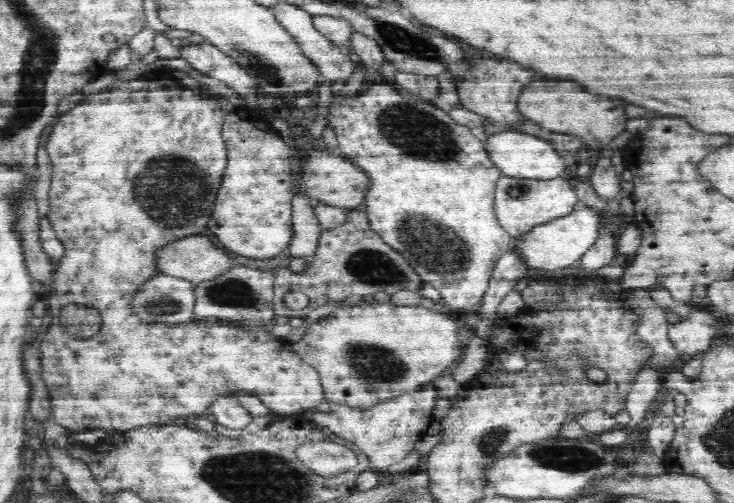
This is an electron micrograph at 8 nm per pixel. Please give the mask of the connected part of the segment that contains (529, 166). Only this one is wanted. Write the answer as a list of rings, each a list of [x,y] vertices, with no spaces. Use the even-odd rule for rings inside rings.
[[[504,130],[496,131],[487,136],[484,143],[487,156],[491,164],[498,168],[499,172],[511,177],[531,179],[552,179],[558,175],[566,176],[566,160],[556,152],[552,143],[546,142],[530,134],[520,131]]]

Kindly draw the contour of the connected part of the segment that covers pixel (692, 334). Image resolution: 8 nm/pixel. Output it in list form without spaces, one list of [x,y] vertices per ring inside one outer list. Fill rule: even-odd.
[[[693,303],[692,312],[687,318],[676,324],[669,324],[668,337],[677,348],[678,354],[688,358],[710,349],[710,344],[712,344],[717,330],[718,320],[710,313],[702,311],[700,304]]]

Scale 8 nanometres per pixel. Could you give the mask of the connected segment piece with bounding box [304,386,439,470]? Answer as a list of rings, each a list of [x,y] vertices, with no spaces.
[[[432,386],[421,387],[410,396],[394,397],[365,409],[355,409],[346,405],[336,406],[328,413],[308,409],[304,411],[304,418],[312,420],[314,424],[327,426],[335,436],[358,446],[359,450],[368,456],[370,470],[386,470],[392,464],[404,460],[406,455],[414,450],[416,442],[427,435],[433,418],[432,410],[438,397],[436,389]]]

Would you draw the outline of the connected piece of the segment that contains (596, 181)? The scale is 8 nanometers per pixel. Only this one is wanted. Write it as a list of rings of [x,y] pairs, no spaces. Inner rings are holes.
[[[609,154],[592,164],[591,174],[588,179],[598,197],[604,200],[618,198],[618,194],[621,191],[622,177],[616,175],[616,171],[609,159]]]

